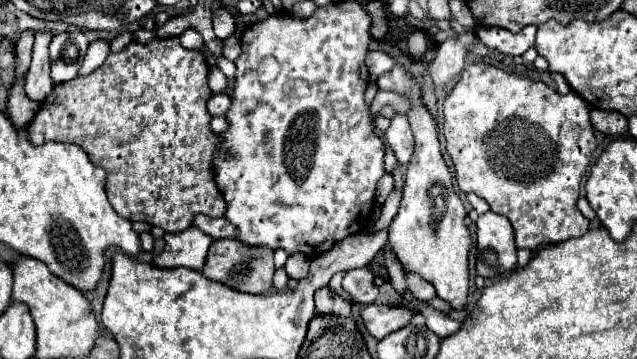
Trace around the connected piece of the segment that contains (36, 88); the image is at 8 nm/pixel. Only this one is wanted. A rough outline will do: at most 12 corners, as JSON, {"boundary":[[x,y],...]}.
{"boundary":[[36,36],[26,76],[26,96],[42,102],[54,88],[50,60],[52,36]]}

